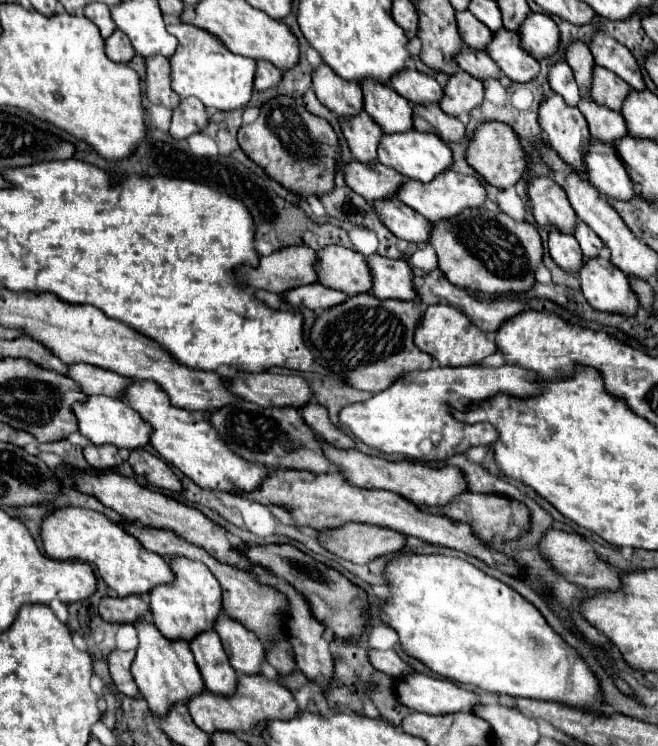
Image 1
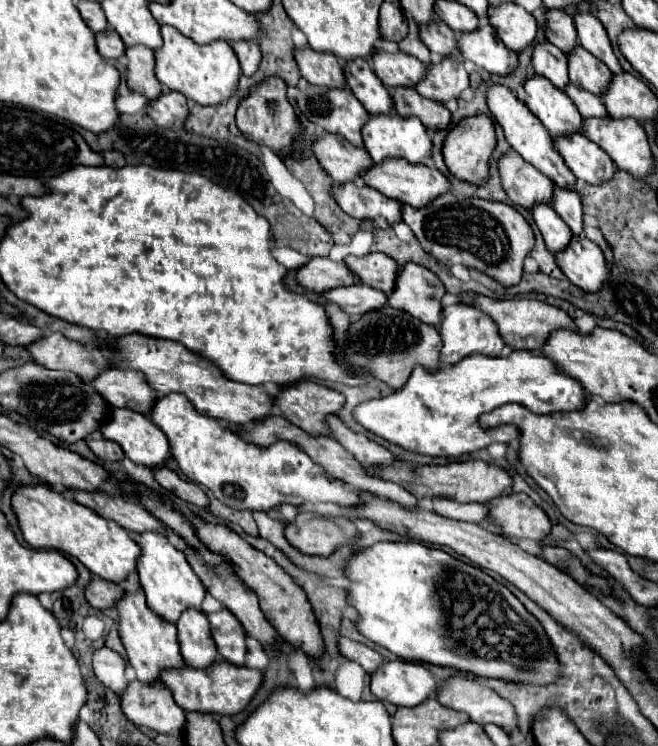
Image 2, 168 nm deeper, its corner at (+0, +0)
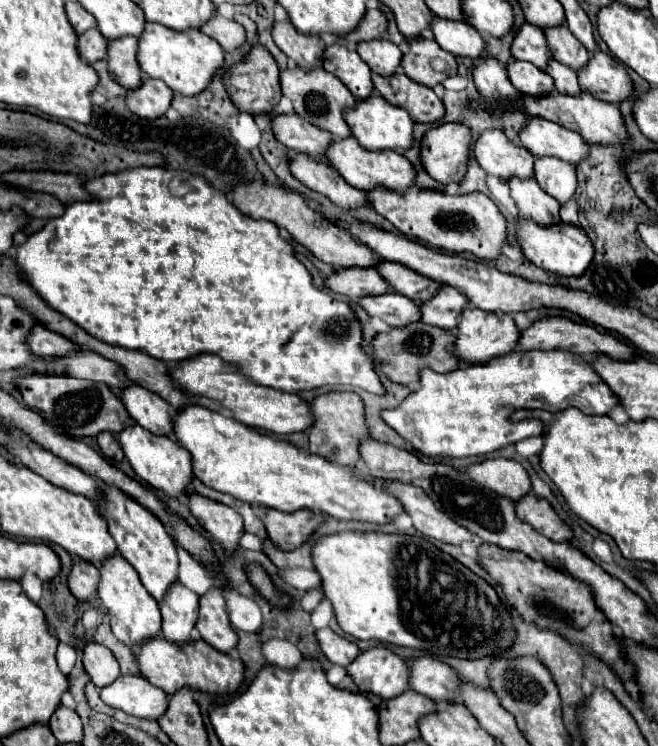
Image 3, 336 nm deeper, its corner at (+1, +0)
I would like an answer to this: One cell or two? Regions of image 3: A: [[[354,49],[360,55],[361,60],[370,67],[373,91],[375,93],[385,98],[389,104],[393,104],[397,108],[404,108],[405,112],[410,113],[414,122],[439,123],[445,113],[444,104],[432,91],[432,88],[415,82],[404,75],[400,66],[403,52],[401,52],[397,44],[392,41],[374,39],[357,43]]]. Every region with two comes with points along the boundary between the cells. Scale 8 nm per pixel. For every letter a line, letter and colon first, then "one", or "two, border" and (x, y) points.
A: two, border (400, 71), (395, 71), (386, 76), (375, 72), (371, 73)

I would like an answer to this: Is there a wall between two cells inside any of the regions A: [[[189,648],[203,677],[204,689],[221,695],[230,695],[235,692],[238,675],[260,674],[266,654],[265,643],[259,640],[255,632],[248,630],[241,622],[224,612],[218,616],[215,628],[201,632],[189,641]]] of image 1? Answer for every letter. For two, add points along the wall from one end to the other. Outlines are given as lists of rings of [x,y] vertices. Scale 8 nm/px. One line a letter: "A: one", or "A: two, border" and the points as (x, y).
A: two, border (215, 628), (228, 663), (238, 674)

